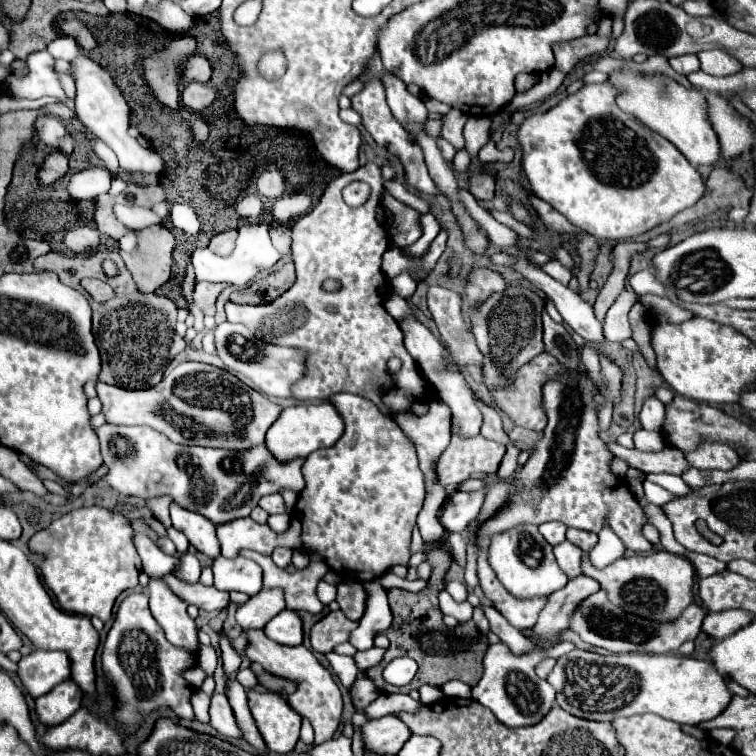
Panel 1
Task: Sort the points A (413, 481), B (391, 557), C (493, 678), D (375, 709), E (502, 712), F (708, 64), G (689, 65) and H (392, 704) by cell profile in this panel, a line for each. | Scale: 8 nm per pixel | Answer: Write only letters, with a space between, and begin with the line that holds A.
A B
C E
D H
F
G

